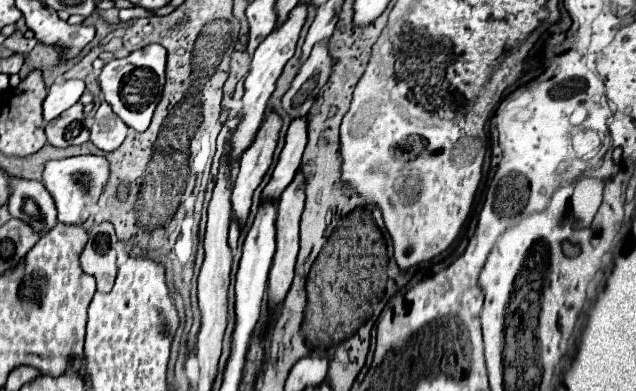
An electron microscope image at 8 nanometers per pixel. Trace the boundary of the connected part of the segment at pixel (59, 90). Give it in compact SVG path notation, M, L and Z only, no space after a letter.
M61 80L49 88L49 94L43 102L43 120L51 122L61 112L71 108L81 94L85 92L85 84L81 80Z

